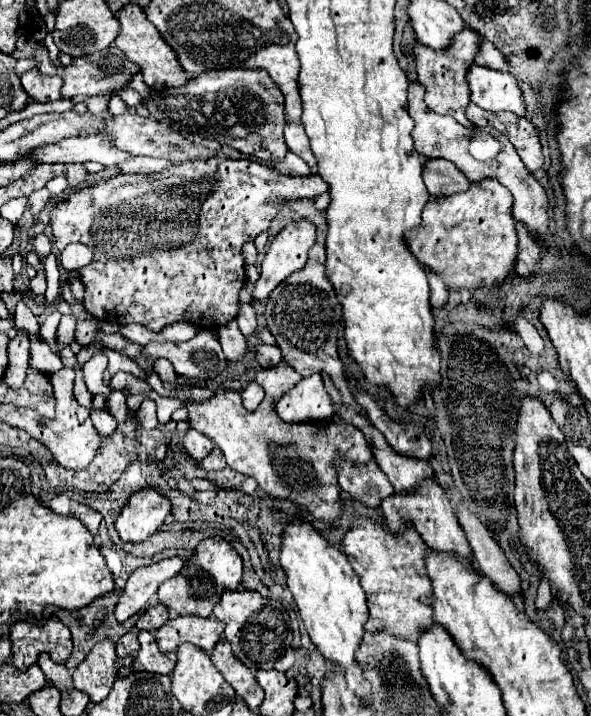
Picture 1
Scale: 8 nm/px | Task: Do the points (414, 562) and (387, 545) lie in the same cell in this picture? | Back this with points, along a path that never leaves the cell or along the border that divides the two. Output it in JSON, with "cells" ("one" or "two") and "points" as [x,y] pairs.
{"cells":"one","points":[[403,549]]}

